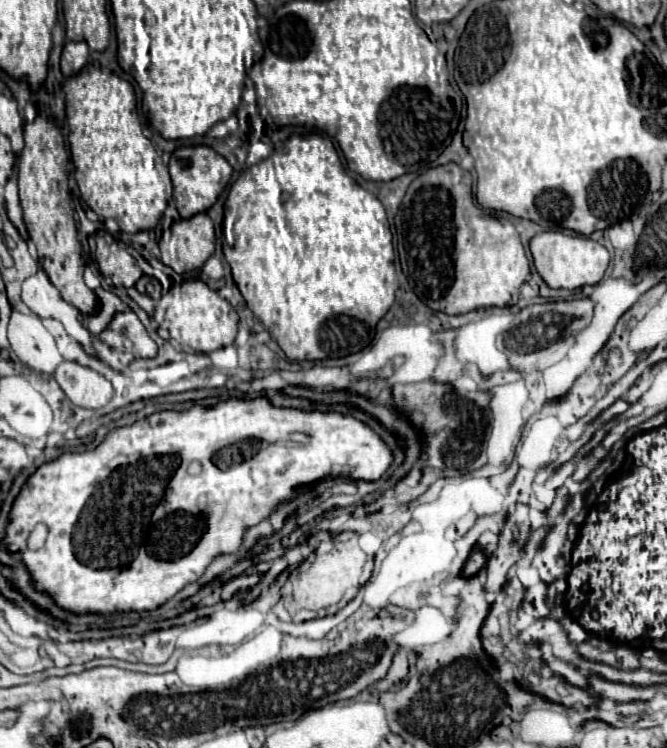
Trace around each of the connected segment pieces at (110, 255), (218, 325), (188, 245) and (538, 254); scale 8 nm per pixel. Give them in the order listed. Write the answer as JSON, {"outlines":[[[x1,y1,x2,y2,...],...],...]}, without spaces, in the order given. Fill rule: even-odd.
{"outlines":[[[98,236,96,246,96,262,100,266,100,272,104,276,110,276,116,286,122,284,124,288,132,288,142,276,136,260,124,248,120,248,118,242,108,244,104,238]],[[188,280,180,284,178,296,160,320,160,326,168,328,170,338,174,338,180,346,210,354,234,342,238,332,238,314,228,300,224,300,216,290,210,290,202,280]],[[198,214,190,220,176,221,163,231,158,245,161,261,178,274,202,268,214,254,212,220,206,214]],[[550,230,534,236,530,242,530,252,534,256,538,274,550,288,574,290,586,284,598,284,610,262,610,254,600,242,594,242,588,236,564,234,558,230]]]}

